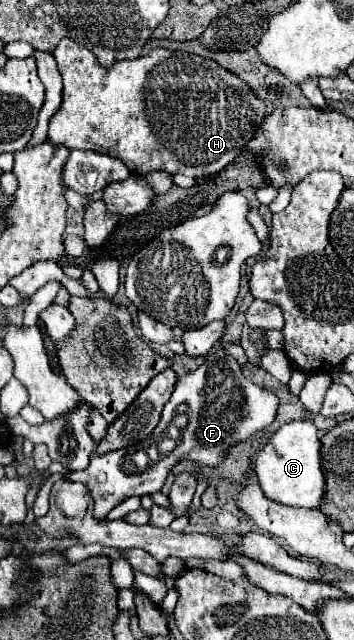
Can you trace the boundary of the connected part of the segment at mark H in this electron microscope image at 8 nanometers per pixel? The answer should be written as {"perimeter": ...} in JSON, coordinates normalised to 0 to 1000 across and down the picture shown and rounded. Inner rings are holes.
{"perimeter":[[[175,61],[158,73],[164,108],[181,123],[181,158],[141,183],[136,223],[181,227],[198,236],[271,236],[339,245],[379,273],[469,267],[531,277],[576,277],[627,267],[712,217],[718,202],[751,183],[746,161],[678,127],[593,92],[531,89],[475,77],[429,77],[412,89],[339,95],[311,108],[271,98],[271,89],[203,61]]]}

